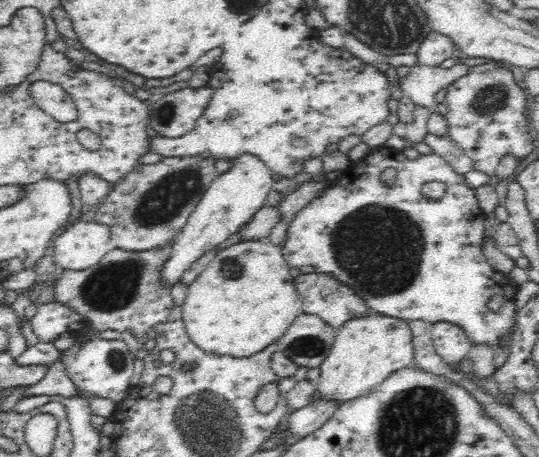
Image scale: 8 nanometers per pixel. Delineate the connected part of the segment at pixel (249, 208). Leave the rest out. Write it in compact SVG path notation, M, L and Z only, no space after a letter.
M248 152L234 158L233 162L234 165L219 175L204 191L202 199L176 235L174 253L167 263L167 278L170 282L176 283L181 280L182 272L186 271L191 263L202 257L209 249L241 231L264 207L268 195L272 193L277 176L258 154Z

